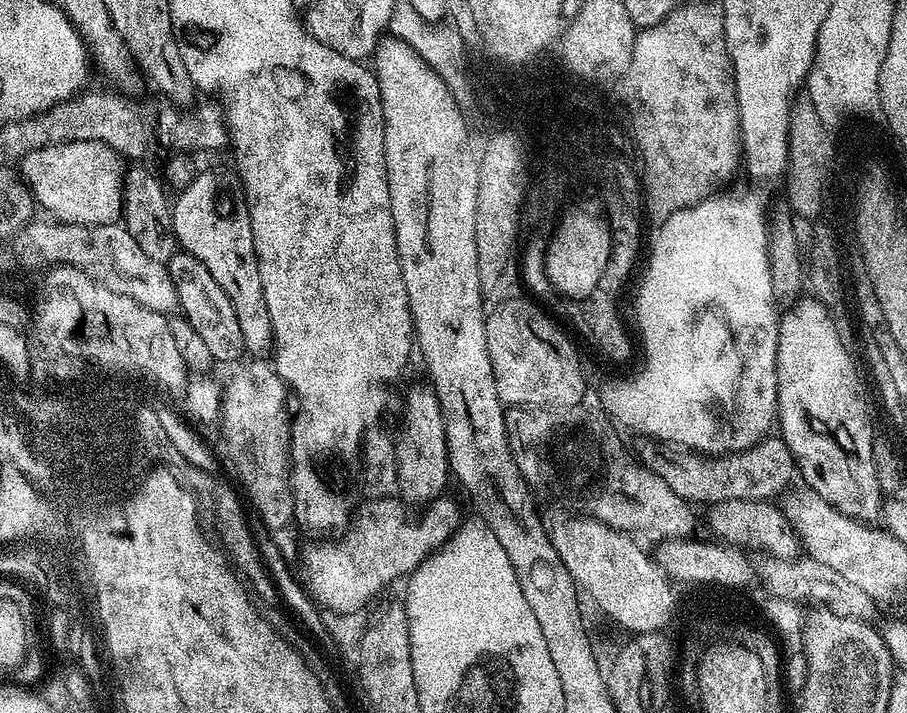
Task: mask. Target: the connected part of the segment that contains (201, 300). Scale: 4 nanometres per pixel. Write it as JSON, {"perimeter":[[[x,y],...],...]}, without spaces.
{"perimeter":[[[183,250],[177,251],[176,255],[169,258],[167,265],[170,278],[176,282],[176,293],[180,298],[180,307],[183,317],[188,320],[194,330],[206,342],[206,347],[210,350],[213,361],[228,364],[231,360],[236,360],[241,355],[245,355],[244,339],[242,338],[242,326],[238,326],[238,314],[234,314],[234,306],[214,282],[214,274],[206,270],[206,266],[197,256]]]}

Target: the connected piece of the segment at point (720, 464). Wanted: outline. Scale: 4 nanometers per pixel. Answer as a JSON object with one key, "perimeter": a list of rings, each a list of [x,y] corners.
{"perimeter":[[[769,434],[753,447],[742,452],[701,454],[696,450],[681,450],[662,439],[648,438],[638,452],[639,463],[648,468],[674,494],[693,506],[711,506],[727,500],[763,500],[772,498],[797,475],[796,460],[790,454],[786,442],[779,435]]]}

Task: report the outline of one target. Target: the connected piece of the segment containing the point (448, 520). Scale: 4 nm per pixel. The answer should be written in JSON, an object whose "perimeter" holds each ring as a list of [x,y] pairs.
{"perimeter":[[[437,498],[427,505],[425,512],[428,513],[421,518],[420,524],[411,524],[408,521],[404,514],[405,507],[399,499],[372,499],[351,517],[350,523],[343,533],[345,536],[341,540],[320,540],[317,544],[306,545],[300,552],[298,568],[309,571],[309,585],[312,586],[312,589],[307,592],[309,596],[314,601],[323,601],[323,605],[327,605],[329,608],[355,609],[356,604],[363,603],[364,597],[371,595],[373,591],[380,592],[387,580],[396,580],[399,576],[404,578],[415,572],[416,567],[434,549],[443,544],[461,523],[462,515],[460,516],[459,510],[456,509],[455,502],[444,499]]]}

